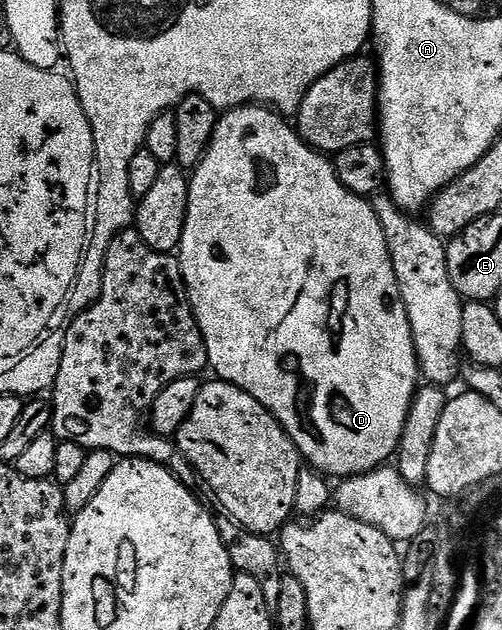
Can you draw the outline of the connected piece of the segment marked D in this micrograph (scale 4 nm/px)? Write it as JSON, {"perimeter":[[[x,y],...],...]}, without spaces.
{"perimeter":[[[253,103],[227,110],[217,120],[210,147],[190,177],[188,214],[178,260],[180,274],[184,276],[184,285],[188,289],[188,302],[192,305],[200,334],[206,343],[208,369],[216,372],[213,374],[219,380],[229,381],[234,387],[246,391],[246,395],[258,399],[258,403],[262,403],[262,407],[278,419],[286,435],[290,435],[298,447],[301,458],[311,468],[332,479],[345,479],[378,469],[395,458],[396,450],[400,448],[402,427],[406,427],[406,415],[416,398],[422,374],[410,331],[410,319],[390,263],[386,235],[382,235],[371,200],[354,195],[354,191],[346,188],[338,179],[335,164],[325,154],[309,147],[287,116],[271,107]]]}

